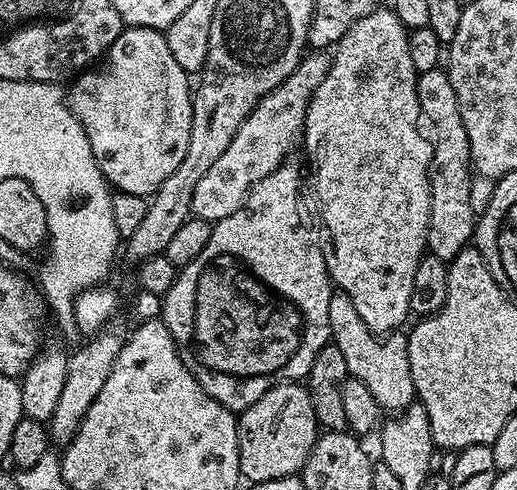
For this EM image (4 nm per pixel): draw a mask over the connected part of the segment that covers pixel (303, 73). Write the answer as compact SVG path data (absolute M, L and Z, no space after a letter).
M313 51L301 58L299 67L275 91L271 91L243 119L239 131L235 131L235 139L227 146L227 151L215 159L215 164L195 183L195 195L191 199L192 216L210 223L227 219L227 215L235 215L239 207L245 204L249 192L259 183L259 179L267 179L271 171L275 171L286 160L285 157L293 148L298 148L303 137L305 116L313 93L323 83L329 71L331 57L325 51Z

